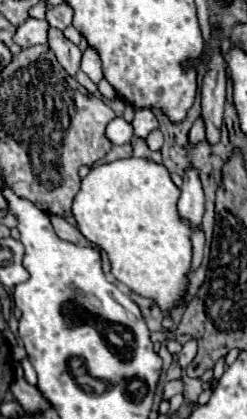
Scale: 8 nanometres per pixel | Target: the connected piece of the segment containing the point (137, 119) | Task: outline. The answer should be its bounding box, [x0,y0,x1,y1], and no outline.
[132,109,158,139]

